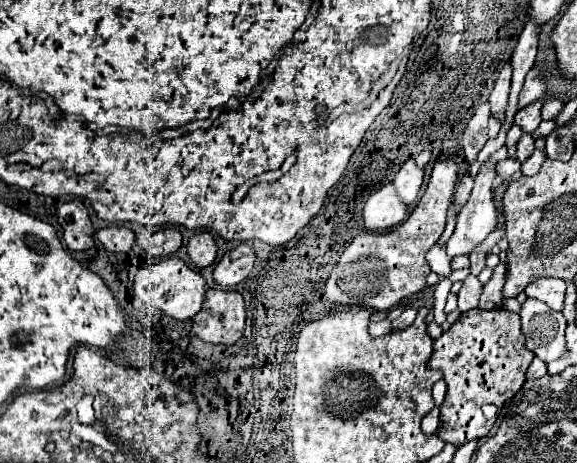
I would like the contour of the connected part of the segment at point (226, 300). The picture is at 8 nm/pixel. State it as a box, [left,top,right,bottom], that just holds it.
[193,289,245,345]

